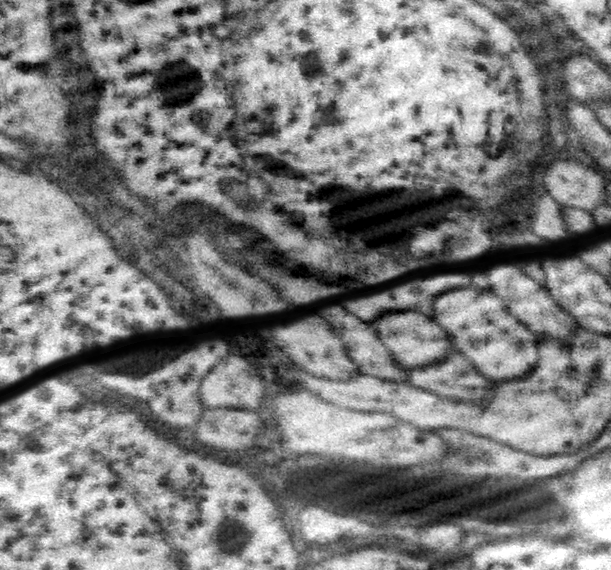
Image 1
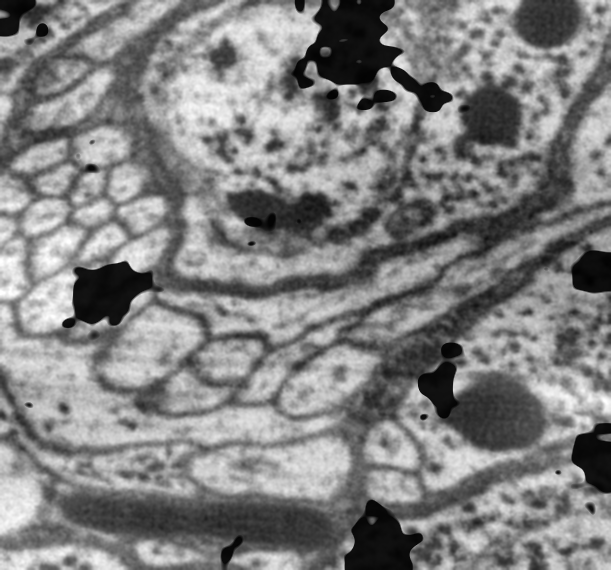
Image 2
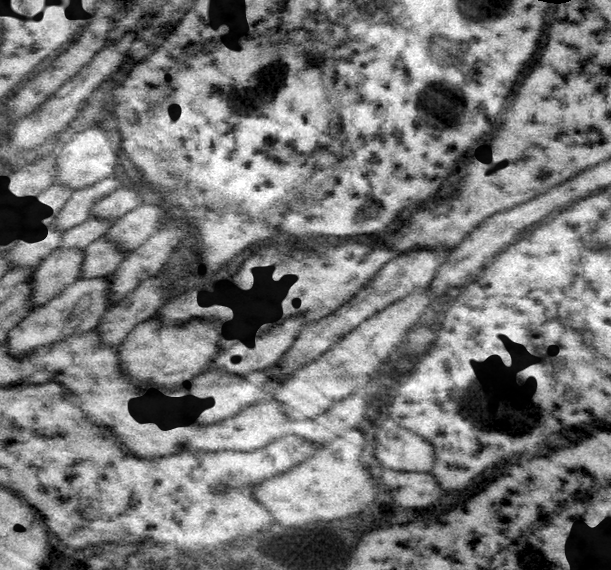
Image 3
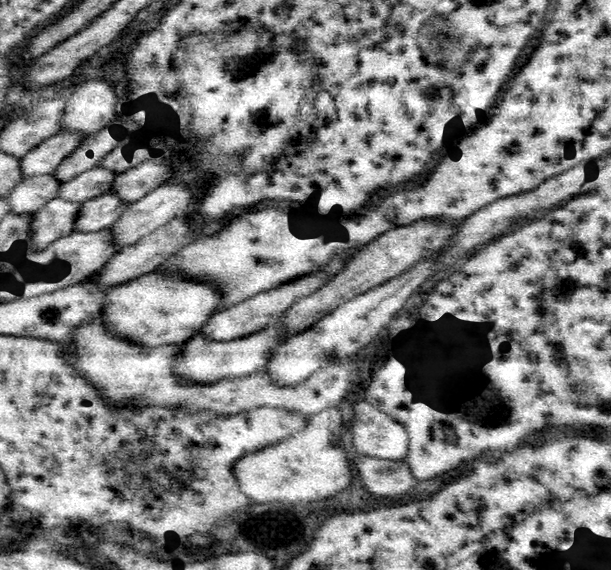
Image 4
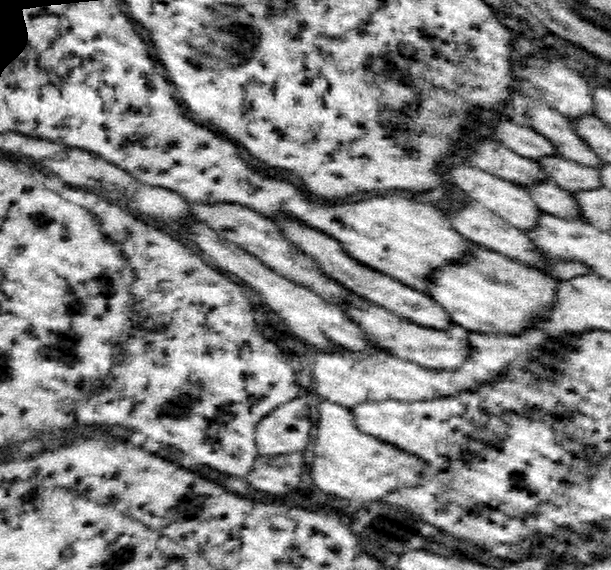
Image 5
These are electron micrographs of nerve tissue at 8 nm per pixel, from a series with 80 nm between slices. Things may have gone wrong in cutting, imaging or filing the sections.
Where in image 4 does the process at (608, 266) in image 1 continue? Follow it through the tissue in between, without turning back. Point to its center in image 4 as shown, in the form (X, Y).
(55, 220)

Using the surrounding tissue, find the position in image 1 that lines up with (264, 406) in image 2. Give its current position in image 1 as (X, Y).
(358, 370)

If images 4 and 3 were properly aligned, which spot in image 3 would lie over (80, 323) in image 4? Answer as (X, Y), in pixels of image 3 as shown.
(102, 362)

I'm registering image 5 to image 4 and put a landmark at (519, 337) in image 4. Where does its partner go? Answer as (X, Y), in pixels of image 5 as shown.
(149, 333)

